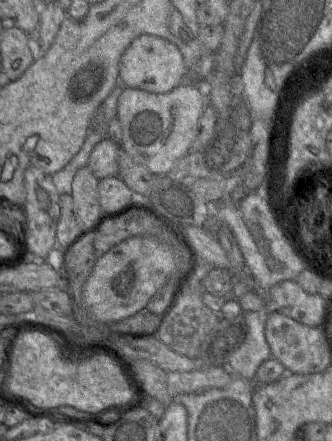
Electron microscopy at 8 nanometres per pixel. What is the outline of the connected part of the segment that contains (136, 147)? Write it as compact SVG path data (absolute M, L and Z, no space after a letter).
M185 80L168 93L126 87L118 98L117 117L122 125L121 147L153 175L166 175L192 150L198 122L207 105L198 87Z

